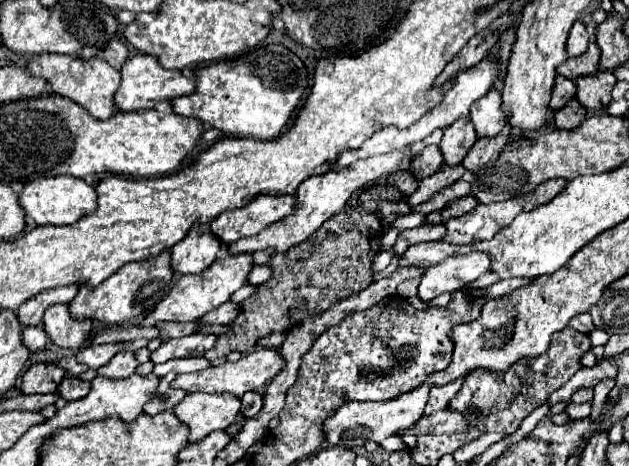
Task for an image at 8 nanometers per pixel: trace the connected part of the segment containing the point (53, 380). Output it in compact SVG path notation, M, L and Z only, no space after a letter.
M37 363L23 375L23 393L55 393L65 377L65 369L55 363Z

